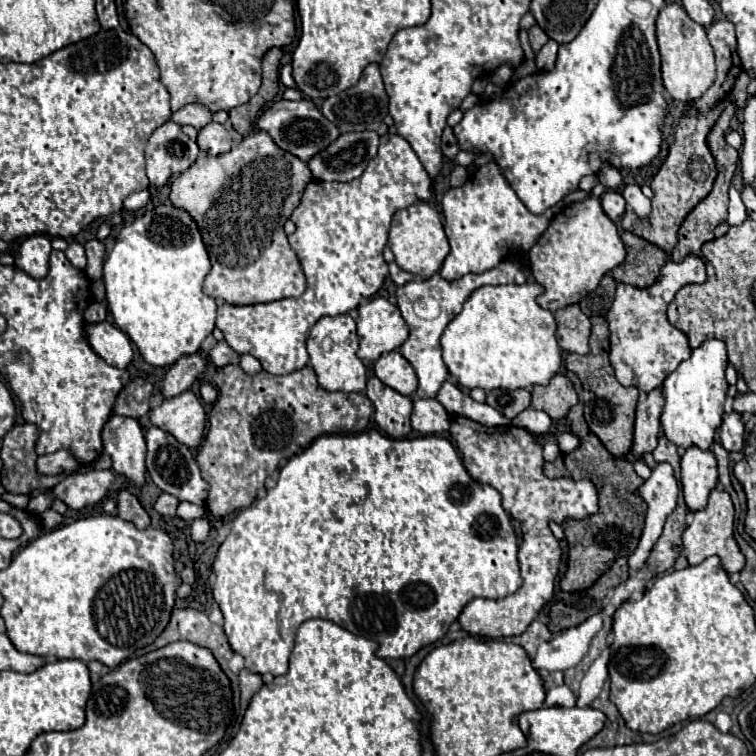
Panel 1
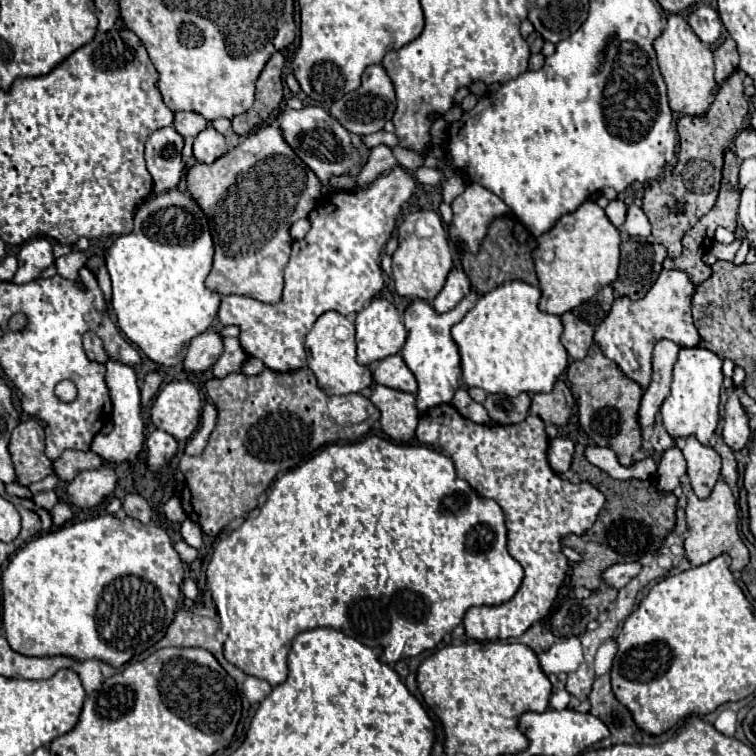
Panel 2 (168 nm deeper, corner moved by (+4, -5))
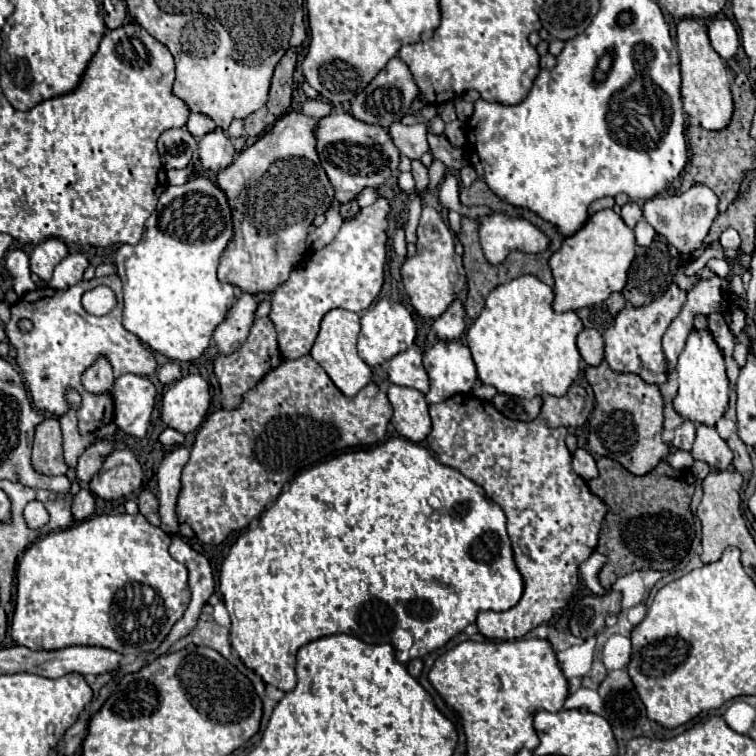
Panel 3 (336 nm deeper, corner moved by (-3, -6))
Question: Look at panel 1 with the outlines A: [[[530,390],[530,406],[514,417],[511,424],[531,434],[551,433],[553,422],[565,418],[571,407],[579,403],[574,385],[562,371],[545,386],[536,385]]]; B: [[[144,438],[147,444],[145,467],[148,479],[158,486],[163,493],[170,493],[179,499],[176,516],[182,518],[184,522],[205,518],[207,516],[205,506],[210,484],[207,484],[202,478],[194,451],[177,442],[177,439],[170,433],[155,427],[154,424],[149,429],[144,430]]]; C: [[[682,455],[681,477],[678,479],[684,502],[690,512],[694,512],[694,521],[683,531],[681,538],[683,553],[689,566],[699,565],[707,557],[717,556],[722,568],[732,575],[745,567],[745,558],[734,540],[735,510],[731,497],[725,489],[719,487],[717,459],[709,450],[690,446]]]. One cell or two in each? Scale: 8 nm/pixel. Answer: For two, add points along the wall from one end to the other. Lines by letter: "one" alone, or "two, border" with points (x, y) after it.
A: two, border (530, 406), (543, 410), (554, 420)
B: two, border (179, 501), (187, 500), (204, 508)
C: two, border (718, 487), (715, 487), (709, 493), (705, 506), (694, 512)

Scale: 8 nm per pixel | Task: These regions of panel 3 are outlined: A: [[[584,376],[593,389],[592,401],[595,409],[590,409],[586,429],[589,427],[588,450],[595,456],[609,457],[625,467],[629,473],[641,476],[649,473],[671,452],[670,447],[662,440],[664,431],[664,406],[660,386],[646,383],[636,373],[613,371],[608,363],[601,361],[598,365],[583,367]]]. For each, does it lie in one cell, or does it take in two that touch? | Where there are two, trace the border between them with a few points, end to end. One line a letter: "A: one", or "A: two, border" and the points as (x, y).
A: one

